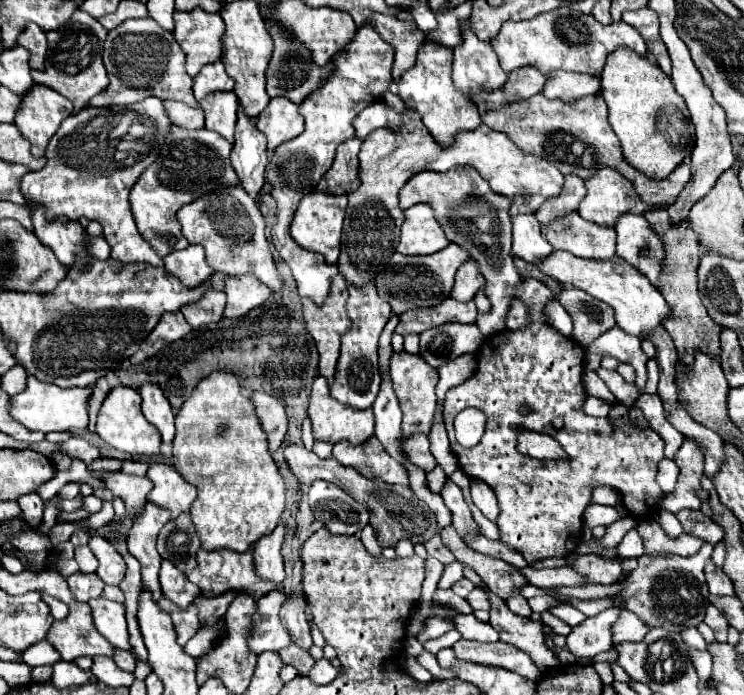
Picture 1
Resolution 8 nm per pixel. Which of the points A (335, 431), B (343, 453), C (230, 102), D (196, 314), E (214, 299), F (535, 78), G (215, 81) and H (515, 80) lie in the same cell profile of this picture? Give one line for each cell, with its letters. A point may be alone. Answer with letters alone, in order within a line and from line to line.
A
B
C
D E
F H
G

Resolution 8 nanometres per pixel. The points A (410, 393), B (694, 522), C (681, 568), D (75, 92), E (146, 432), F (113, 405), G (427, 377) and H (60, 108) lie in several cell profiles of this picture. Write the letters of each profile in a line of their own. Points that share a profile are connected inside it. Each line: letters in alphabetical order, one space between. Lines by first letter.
A G
B
C
D
E F
H

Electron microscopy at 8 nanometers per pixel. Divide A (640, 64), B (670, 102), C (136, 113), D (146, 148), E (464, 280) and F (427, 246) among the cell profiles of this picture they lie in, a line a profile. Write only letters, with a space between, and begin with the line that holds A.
A B
C D
E
F

